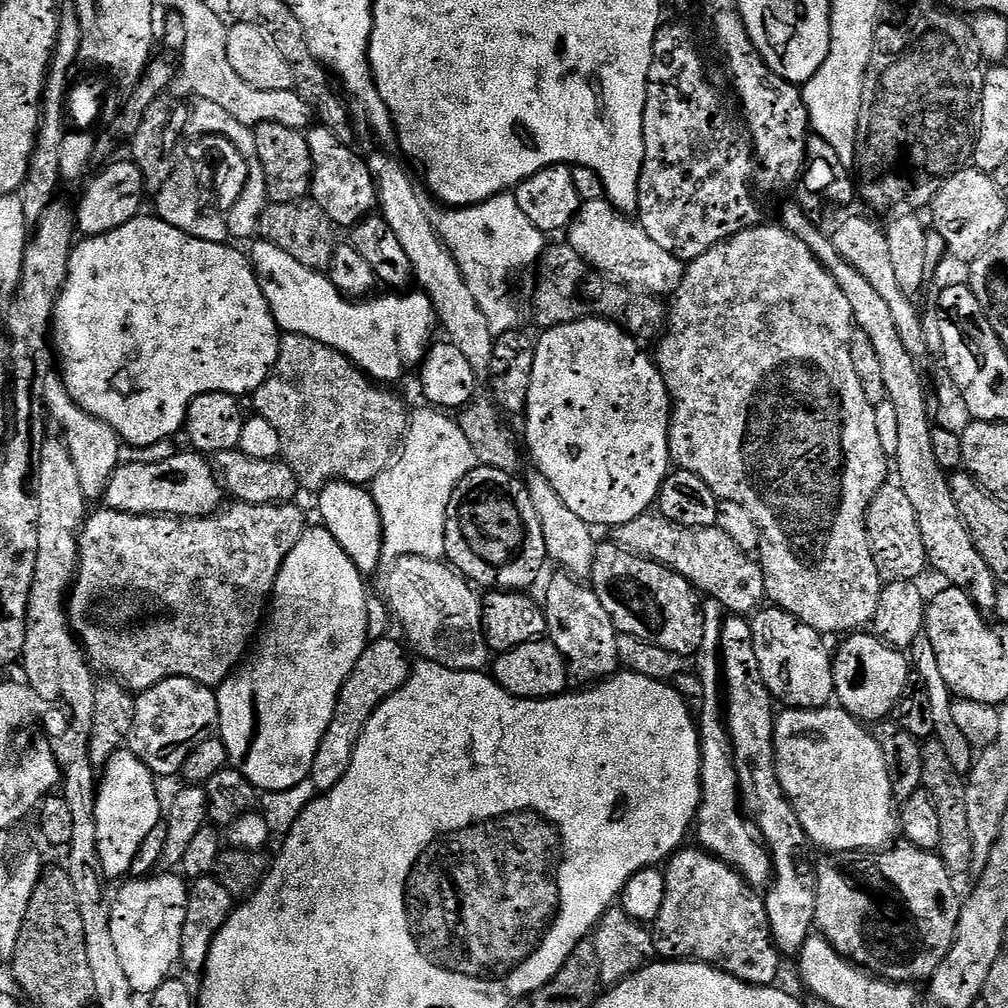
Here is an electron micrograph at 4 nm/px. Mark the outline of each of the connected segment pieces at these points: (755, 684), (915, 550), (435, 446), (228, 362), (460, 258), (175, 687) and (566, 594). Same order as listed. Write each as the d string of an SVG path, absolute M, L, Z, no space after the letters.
M732 614L725 619L720 659L724 669L728 729L736 751L736 773L742 807L754 821L772 854L774 879L764 896L772 940L781 957L796 958L809 936L813 935L816 922L816 885L813 877L800 869L800 860L796 857L796 852L809 847L810 841L802 830L802 822L798 822L798 814L794 814L792 804L778 782L774 750L777 713L772 712L774 701L766 682L762 682L762 670L758 670L752 625L743 615Z
M885 483L880 493L872 499L872 504L868 507L868 541L874 554L874 562L880 571L881 581L919 581L924 568L929 567L928 551L922 540L918 514L914 512L913 503L910 498L906 498L899 483Z
M432 406L411 413L402 451L387 472L372 481L370 491L384 527L384 560L421 556L440 560L444 556L444 527L454 490L477 467L478 457L466 434L451 415Z
M141 214L130 222L118 226L114 230L104 232L101 236L89 236L81 239L73 247L72 257L68 263L68 277L64 289L60 291L60 299L56 301L56 315L52 318L50 329L54 341L54 352L58 357L58 368L64 371L62 383L68 388L68 393L90 414L102 422L106 422L119 434L125 445L141 448L154 442L171 440L184 426L190 402L207 392L225 392L241 398L254 393L270 374L274 362L278 362L281 331L272 317L270 306L262 294L262 286L258 282L252 261L244 256L231 243L224 244L220 240L203 240L191 232L183 232L170 222L160 219L155 214Z
M512 194L495 196L468 208L440 206L437 212L431 213L431 218L440 241L454 258L466 286L470 286L474 302L478 302L482 314L486 314L493 337L517 331L521 327L520 308L515 298L508 296L508 291L512 288L512 279L519 272L539 261L546 247L545 233L540 232L526 214L522 214L522 206L518 206Z
M167 676L136 696L130 750L152 771L153 776L176 776L191 751L215 737L219 727L218 702L209 685L181 676Z
M563 571L548 580L548 589L542 595L542 607L548 623L547 639L562 654L568 664L568 675L573 681L581 680L581 685L592 686L603 682L619 673L622 665L618 654L618 638L606 606L598 602L598 594L587 583Z

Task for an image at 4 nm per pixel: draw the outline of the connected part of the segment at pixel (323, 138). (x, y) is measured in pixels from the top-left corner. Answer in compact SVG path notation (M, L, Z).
M312 126L306 135L312 159L311 199L332 219L337 229L351 230L378 208L376 179L370 174L367 159L351 152L349 145L337 140L329 128Z

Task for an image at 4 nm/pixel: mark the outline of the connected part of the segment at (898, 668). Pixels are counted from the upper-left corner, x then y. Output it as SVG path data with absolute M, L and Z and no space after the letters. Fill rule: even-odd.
M857 630L841 640L844 641L840 649L835 649L832 658L835 699L839 707L846 709L854 719L861 722L887 721L909 691L908 675L912 676L914 672L909 657L901 649L892 648L868 630Z

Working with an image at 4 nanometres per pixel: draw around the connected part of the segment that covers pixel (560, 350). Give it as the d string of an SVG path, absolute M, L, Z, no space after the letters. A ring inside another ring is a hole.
M590 316L586 320L575 320L562 326L545 327L544 333L536 340L536 353L534 354L534 374L530 374L530 390L528 391L528 406L526 415L528 421L524 424L522 440L526 445L526 452L532 455L535 471L541 472L558 490L558 498L578 514L588 524L599 526L605 524L608 530L617 528L620 524L630 522L630 518L638 518L649 511L657 503L662 482L670 471L670 457L668 455L668 431L672 425L672 399L668 397L668 387L660 366L651 355L643 352L641 341L635 340L623 327L615 324L613 320L602 320L598 316Z

